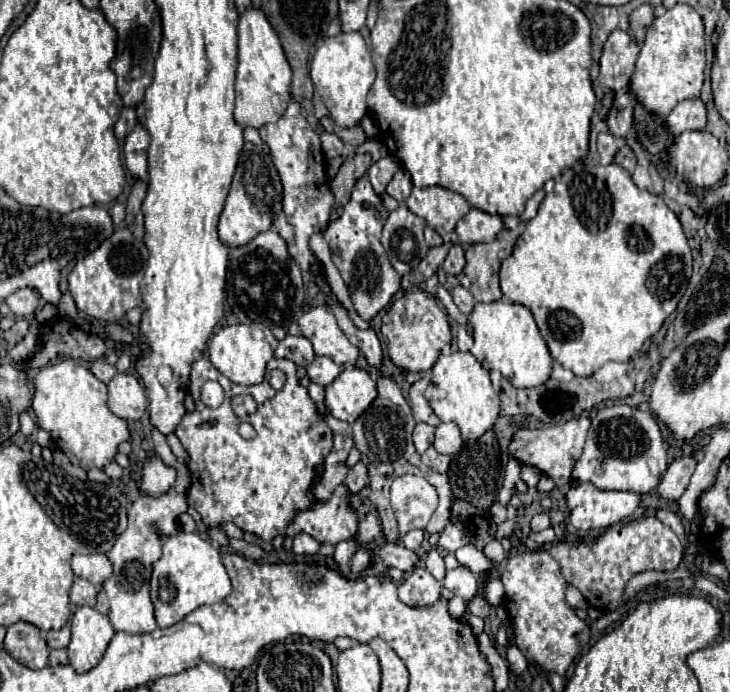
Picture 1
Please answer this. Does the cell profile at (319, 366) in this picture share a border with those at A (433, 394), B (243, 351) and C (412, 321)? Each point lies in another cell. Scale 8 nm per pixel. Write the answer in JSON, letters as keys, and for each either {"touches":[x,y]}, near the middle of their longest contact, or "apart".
{"A":"apart","B":"apart","C":"apart"}

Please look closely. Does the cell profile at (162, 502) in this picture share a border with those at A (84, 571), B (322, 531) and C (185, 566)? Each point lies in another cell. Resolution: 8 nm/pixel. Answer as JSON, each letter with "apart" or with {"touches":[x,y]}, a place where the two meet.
{"A":{"touches":[111,567]},"B":{"touches":[187,498]},"C":{"touches":[150,579]}}

